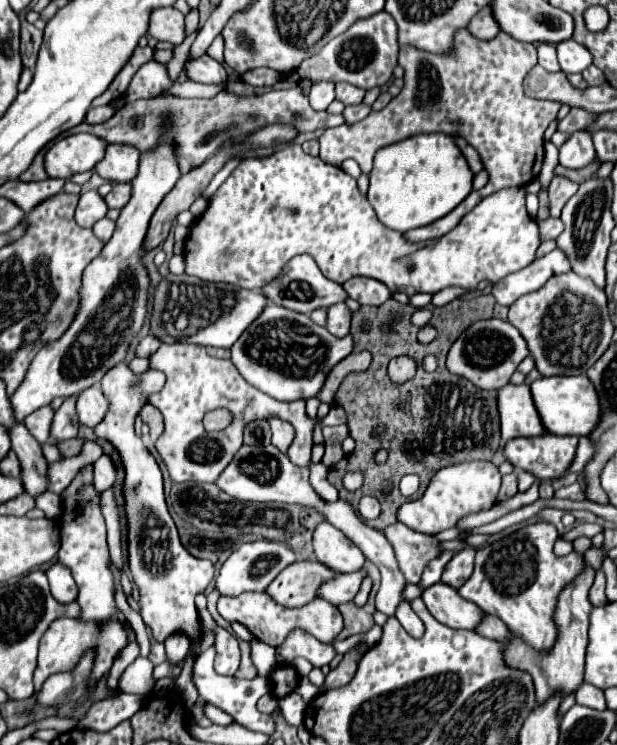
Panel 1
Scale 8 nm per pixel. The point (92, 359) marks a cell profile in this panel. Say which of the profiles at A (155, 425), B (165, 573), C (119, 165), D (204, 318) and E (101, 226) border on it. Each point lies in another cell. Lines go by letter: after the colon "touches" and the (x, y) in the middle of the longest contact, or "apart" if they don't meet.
A: apart
B: touches (110, 370)
C: touches (137, 170)
D: touches (149, 310)
E: touches (113, 233)

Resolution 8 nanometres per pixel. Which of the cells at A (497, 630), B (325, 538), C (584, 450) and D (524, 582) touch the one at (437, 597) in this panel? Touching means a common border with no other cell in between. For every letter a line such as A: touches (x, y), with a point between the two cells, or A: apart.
A: touches (479, 622)
B: apart
C: apart
D: touches (470, 600)

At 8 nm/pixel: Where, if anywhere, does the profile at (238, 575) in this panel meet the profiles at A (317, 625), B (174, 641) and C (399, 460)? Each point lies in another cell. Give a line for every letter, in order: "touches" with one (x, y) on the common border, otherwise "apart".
A: touches (242, 593)
B: apart
C: apart

